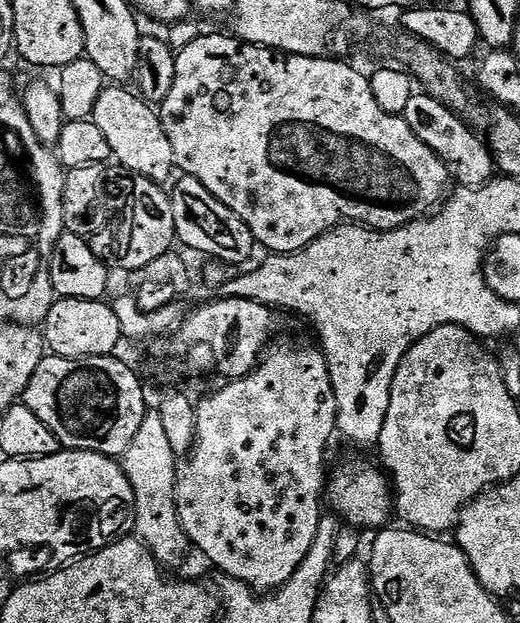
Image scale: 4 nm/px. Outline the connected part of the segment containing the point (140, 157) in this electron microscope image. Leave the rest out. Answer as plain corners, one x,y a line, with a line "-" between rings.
125,85
106,86
105,91
99,93
99,101
95,101
92,121
99,125
103,137
107,137
113,159
121,162
129,173
142,175
162,185
170,182
169,174
175,171
171,141
167,141
160,114
140,95

